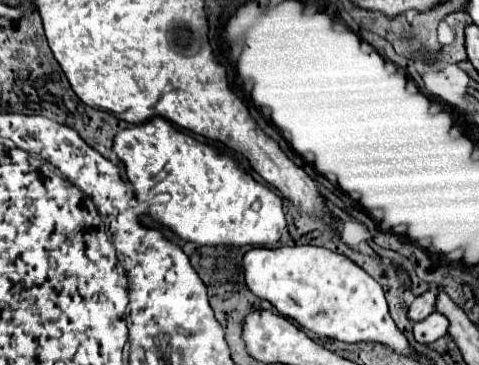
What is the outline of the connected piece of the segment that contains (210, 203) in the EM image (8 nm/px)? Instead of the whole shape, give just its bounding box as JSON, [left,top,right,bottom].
[112,117,286,245]

